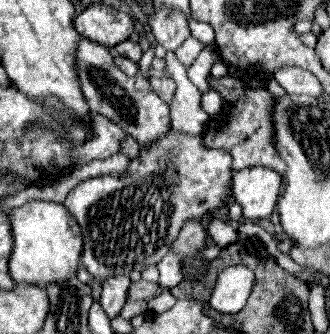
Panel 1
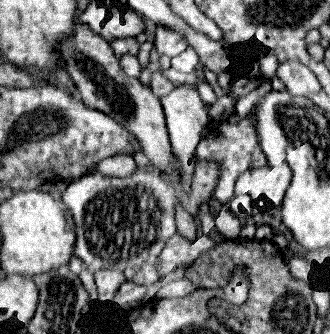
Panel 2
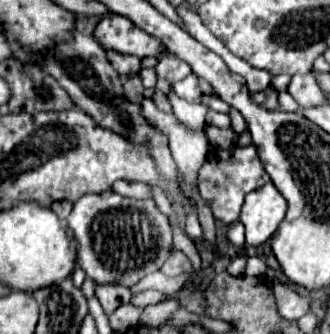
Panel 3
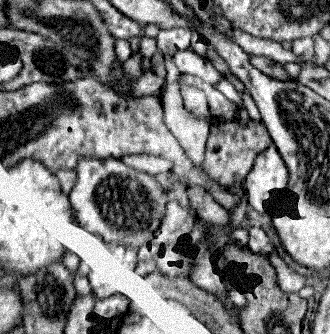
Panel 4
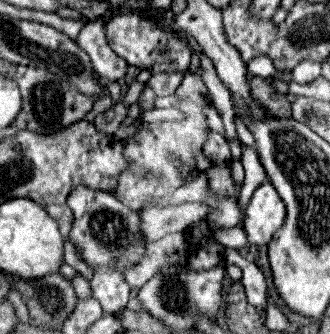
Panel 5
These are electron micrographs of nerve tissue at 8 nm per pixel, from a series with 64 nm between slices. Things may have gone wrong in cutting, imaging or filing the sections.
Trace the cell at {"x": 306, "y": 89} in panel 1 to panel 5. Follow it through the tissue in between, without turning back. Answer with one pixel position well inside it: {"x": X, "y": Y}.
{"x": 309, "y": 72}

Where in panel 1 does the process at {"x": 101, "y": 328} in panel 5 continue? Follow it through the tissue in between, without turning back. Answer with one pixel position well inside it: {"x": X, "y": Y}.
{"x": 143, "y": 290}

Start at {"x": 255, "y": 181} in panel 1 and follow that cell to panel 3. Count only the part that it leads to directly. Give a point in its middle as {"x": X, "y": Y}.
{"x": 263, "y": 210}

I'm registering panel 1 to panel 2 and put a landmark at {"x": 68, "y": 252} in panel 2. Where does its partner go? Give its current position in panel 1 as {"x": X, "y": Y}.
{"x": 72, "y": 256}

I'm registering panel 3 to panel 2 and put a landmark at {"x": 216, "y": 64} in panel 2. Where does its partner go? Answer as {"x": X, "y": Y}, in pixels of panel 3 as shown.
{"x": 223, "y": 84}

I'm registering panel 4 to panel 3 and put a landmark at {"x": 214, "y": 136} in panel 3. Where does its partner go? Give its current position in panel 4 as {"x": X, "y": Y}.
{"x": 219, "y": 100}

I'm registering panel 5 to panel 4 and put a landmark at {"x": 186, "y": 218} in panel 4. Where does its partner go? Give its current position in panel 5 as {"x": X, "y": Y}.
{"x": 181, "y": 254}

